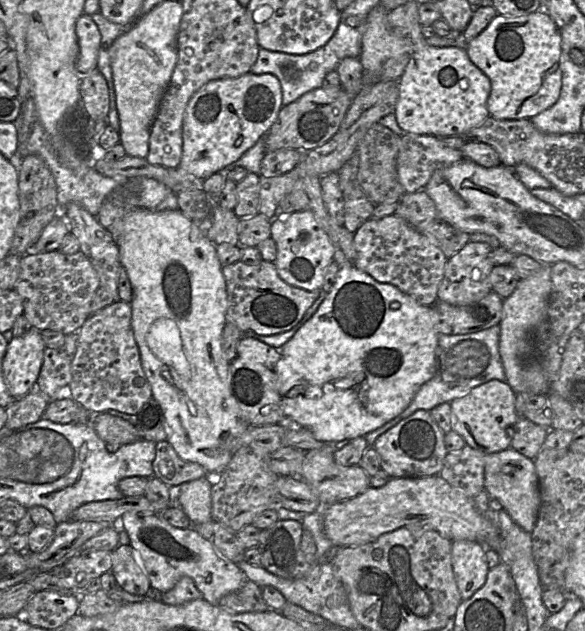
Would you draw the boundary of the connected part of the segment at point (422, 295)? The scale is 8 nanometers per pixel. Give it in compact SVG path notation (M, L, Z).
M391 214L366 220L354 233L354 246L356 268L378 282L396 286L422 305L435 304L448 258L434 242L403 218Z

